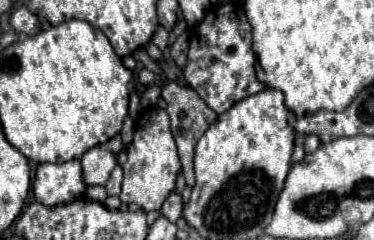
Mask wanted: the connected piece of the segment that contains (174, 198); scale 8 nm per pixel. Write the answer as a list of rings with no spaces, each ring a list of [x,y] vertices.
[[[172,192],[160,212],[162,212],[162,216],[166,216],[170,222],[176,222],[176,220],[182,216],[182,208],[184,208],[184,206],[182,206],[182,198],[180,198],[176,192]]]

